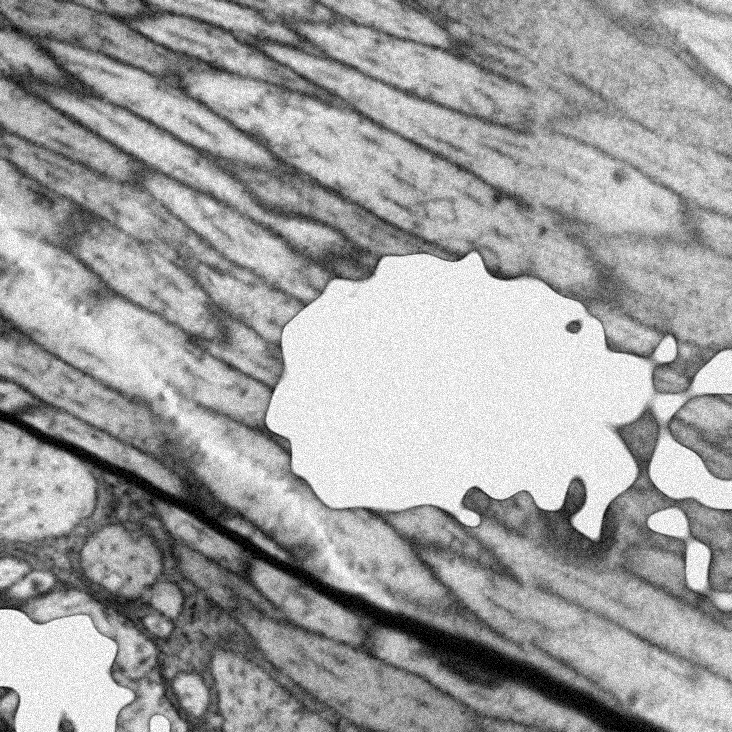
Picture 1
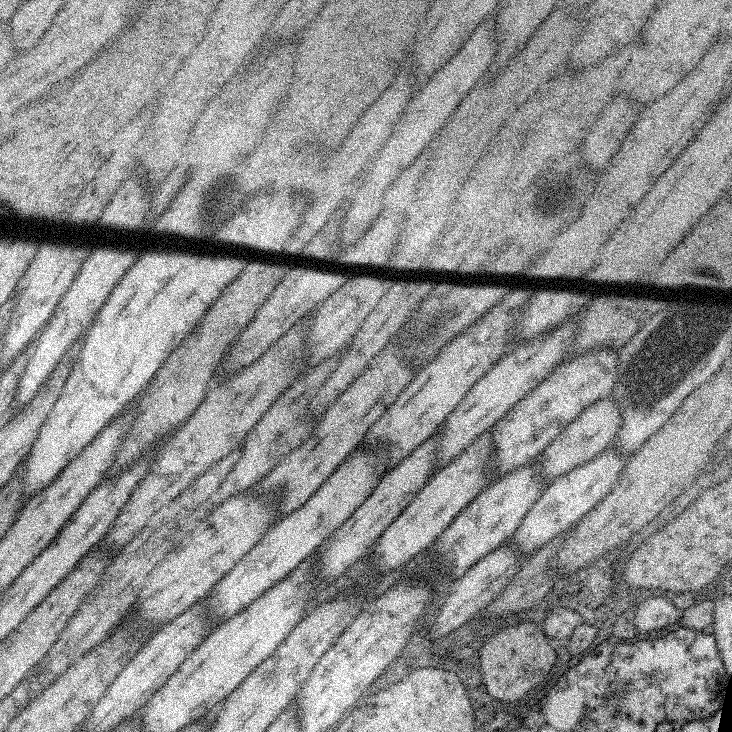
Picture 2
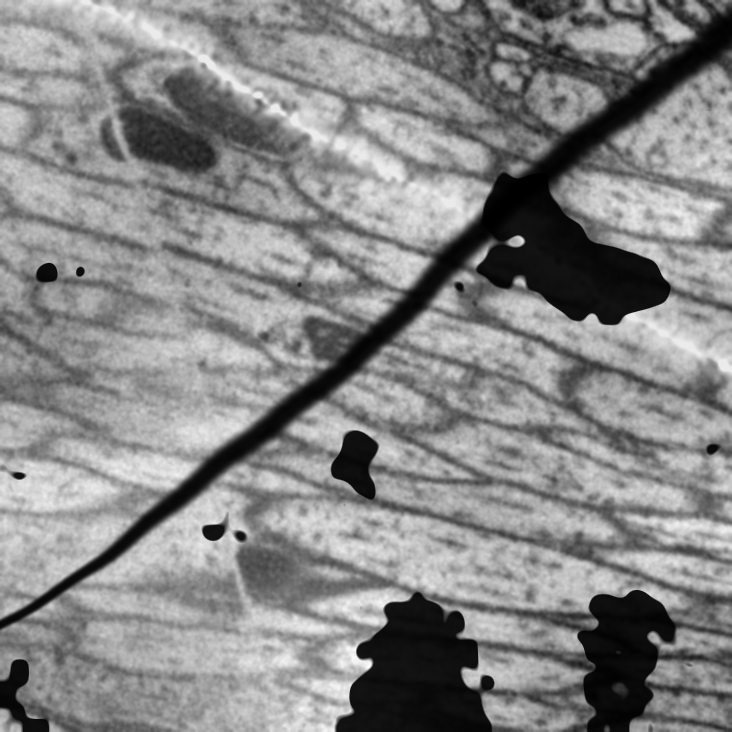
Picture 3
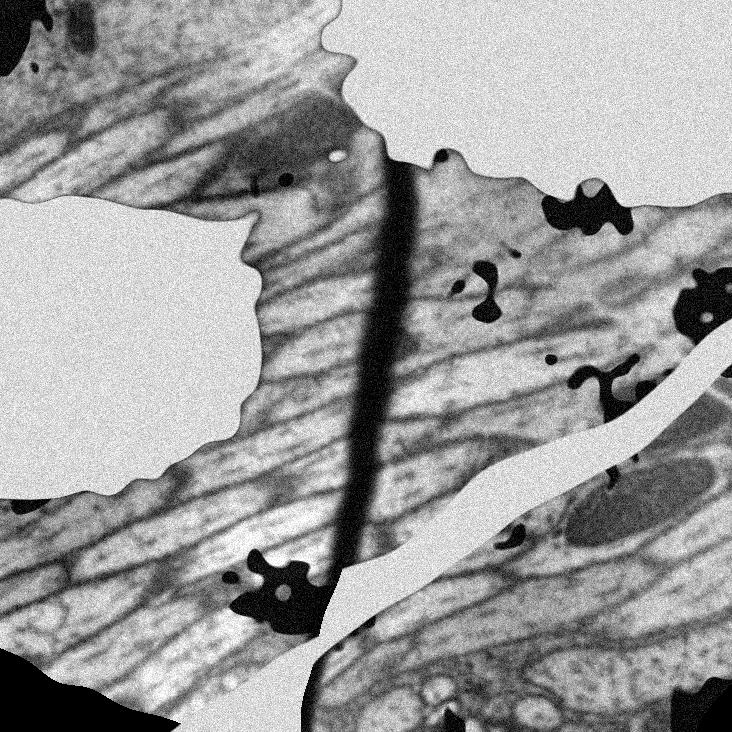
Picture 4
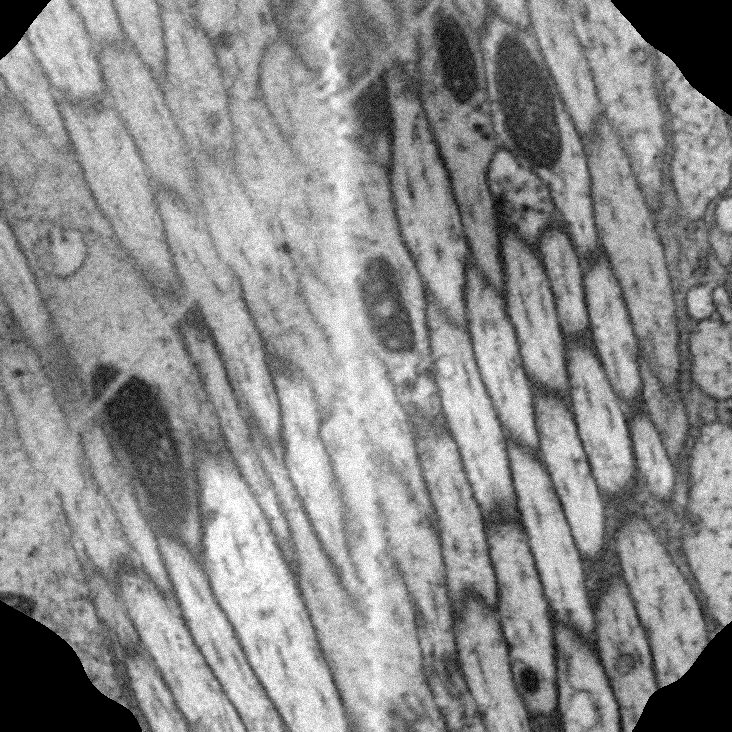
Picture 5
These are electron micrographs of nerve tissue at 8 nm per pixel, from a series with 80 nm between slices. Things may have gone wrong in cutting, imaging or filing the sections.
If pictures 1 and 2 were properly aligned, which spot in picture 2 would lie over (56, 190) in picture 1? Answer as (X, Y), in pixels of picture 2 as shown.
(124, 604)

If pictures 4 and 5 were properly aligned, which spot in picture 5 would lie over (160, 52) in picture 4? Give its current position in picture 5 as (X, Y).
(47, 541)

